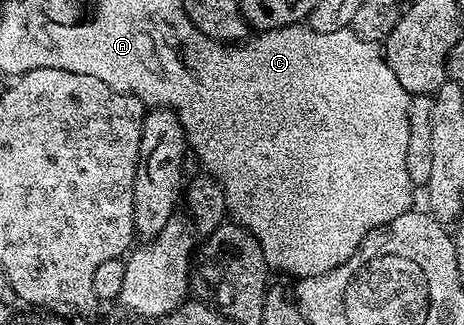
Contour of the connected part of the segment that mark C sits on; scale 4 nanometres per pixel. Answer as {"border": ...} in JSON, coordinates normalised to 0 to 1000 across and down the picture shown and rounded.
{"border":[[[405,65],[397,74],[397,132],[379,132],[379,157],[388,157],[388,194],[328,194],[328,308],[319,314],[317,326],[321,332],[369,329],[379,345],[397,400],[397,418],[405,428],[412,474],[422,474],[425,495],[440,511],[433,517],[446,535],[459,538],[474,560],[474,578],[483,588],[483,634],[489,658],[550,729],[569,782],[569,806],[578,812],[580,825],[595,831],[597,822],[599,831],[614,834],[621,846],[638,846],[636,852],[692,846],[711,828],[720,828],[737,803],[752,797],[767,775],[767,757],[806,705],[815,705],[823,692],[849,680],[849,668],[875,655],[890,634],[888,597],[892,597],[892,578],[884,545],[875,532],[875,508],[871,505],[871,462],[875,458],[875,422],[879,418],[879,308],[884,302],[884,280],[877,280],[862,258],[862,243],[853,234],[851,212],[828,185],[828,169],[819,160],[821,148],[813,135],[780,126],[754,89],[731,95],[728,102],[677,102],[662,77],[595,77],[584,89],[563,92],[558,102],[563,108],[545,105],[524,138],[485,138],[466,132],[459,120],[448,120],[427,86]]]}

